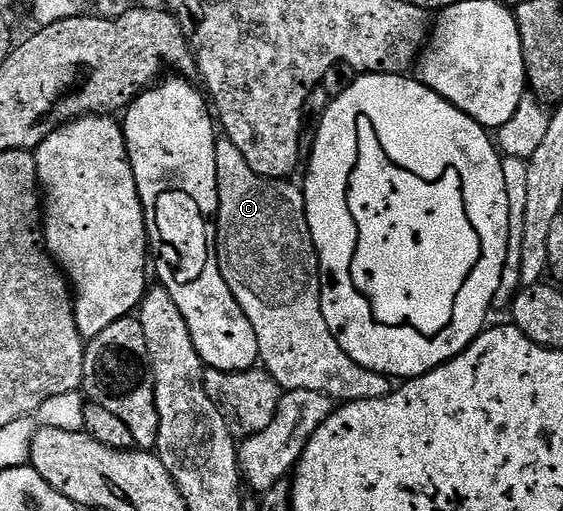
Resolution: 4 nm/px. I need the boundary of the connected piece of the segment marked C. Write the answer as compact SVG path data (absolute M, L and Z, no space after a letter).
M226 136L220 137L216 141L215 151L217 152L217 184L219 185L219 215L215 217L215 247L217 248L219 271L221 276L225 276L225 284L229 284L229 292L233 292L241 312L245 312L249 324L253 324L253 332L257 332L257 348L259 349L259 362L262 369L266 370L275 383L284 391L308 390L309 392L321 392L339 404L384 398L393 389L392 379L386 378L384 374L373 372L369 368L361 368L361 364L354 362L339 347L333 332L329 332L329 324L325 324L325 316L321 312L319 257L317 256L317 248L313 244L313 232L309 232L309 220L307 219L305 196L302 189L298 185L294 186L294 181L291 180L257 176L257 172L253 172L253 168L249 168L249 164L245 164L245 156L241 156L241 152L237 152L237 144L233 144Z

